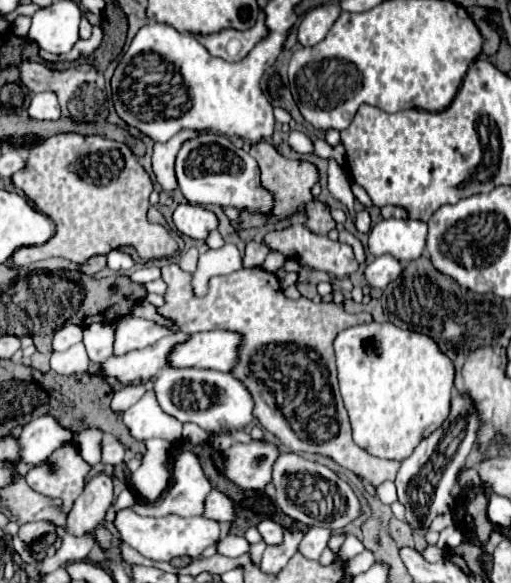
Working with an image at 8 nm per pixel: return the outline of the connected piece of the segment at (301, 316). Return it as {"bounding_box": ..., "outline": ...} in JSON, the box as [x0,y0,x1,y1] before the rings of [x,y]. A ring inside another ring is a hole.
{"bounding_box":[157,263,399,487],"outline":[[[177,263],[161,267],[161,279],[165,281],[167,291],[163,295],[165,303],[157,307],[157,313],[173,321],[179,331],[191,335],[197,331],[225,329],[243,337],[239,359],[231,373],[251,393],[255,401],[253,417],[263,429],[275,435],[293,453],[327,455],[345,469],[369,481],[373,487],[379,487],[383,481],[395,481],[399,471],[397,461],[373,457],[355,445],[337,385],[333,339],[347,327],[371,323],[373,317],[369,313],[353,315],[343,311],[343,307],[337,303],[315,303],[305,297],[297,301],[287,299],[281,291],[279,279],[259,267],[213,277],[205,297],[195,297],[191,293],[191,275],[181,271]],[[297,355],[311,355],[311,361],[305,363],[305,359],[301,361]],[[281,363],[289,363],[287,373],[281,373]],[[323,365],[327,371],[325,375],[321,373]],[[323,421],[327,421],[327,425],[323,425]]]}

